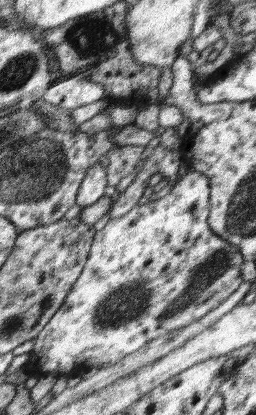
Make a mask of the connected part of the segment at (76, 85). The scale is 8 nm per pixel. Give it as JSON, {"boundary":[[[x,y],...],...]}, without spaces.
{"boundary":[[[62,77],[47,90],[45,103],[71,112],[76,108],[104,99],[102,85],[76,77]]]}

